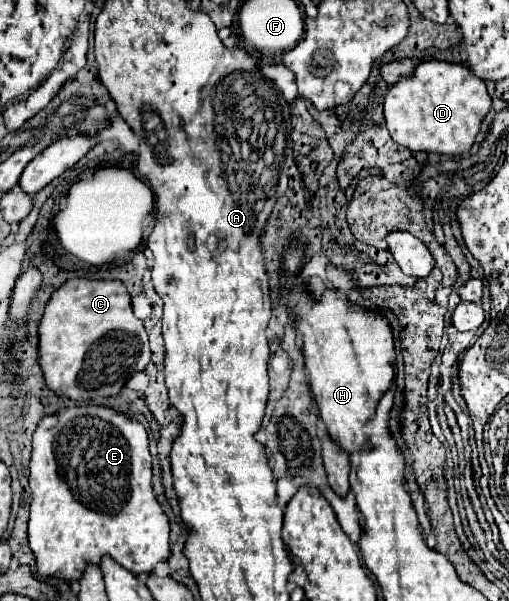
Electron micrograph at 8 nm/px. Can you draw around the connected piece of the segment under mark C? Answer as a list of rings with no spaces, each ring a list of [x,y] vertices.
[[[106,279],[66,281],[52,293],[44,309],[38,355],[46,385],[54,393],[74,401],[118,395],[124,383],[136,371],[144,371],[150,361],[148,335],[142,321],[132,311],[126,285]]]

